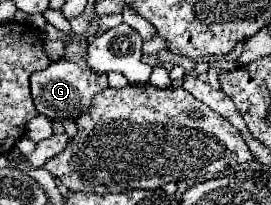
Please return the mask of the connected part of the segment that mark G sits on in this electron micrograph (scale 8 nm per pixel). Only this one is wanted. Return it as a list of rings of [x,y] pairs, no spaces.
[[[57,60],[51,62],[45,70],[33,72],[31,76],[31,96],[35,102],[35,108],[39,114],[45,114],[53,120],[57,118],[67,118],[67,116],[81,116],[83,112],[89,110],[91,106],[91,98],[99,92],[105,90],[107,84],[107,76],[105,74],[97,74],[97,72],[89,72],[89,68],[81,68],[75,62],[67,62],[67,60]]]

